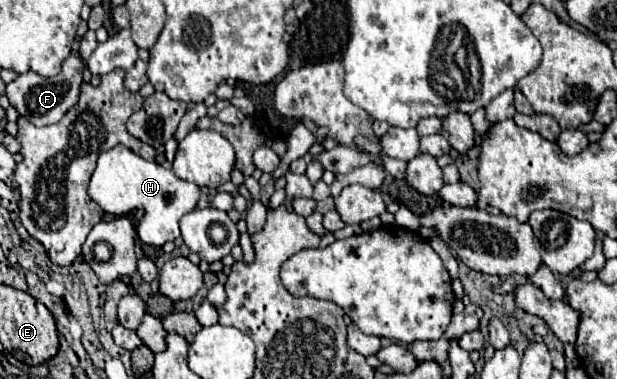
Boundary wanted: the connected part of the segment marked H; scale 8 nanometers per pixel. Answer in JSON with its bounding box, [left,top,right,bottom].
[88,144,200,246]

